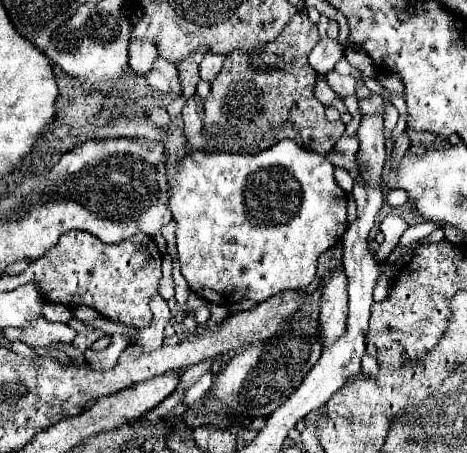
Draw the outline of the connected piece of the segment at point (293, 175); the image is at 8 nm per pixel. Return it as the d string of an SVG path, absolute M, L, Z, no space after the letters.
M280 140L278 144L258 152L256 156L250 154L232 154L232 152L224 152L224 150L194 150L188 156L184 156L174 172L170 174L168 180L168 196L170 196L170 210L174 214L176 220L176 242L178 242L178 260L180 260L180 268L182 274L188 282L188 286L192 288L192 292L196 292L200 298L214 302L214 304L236 304L238 300L254 300L254 302L264 302L270 296L276 296L280 292L286 290L302 290L306 288L314 278L316 278L316 264L318 258L336 246L336 238L340 242L342 234L348 228L348 220L346 220L346 192L336 184L334 180L334 166L328 164L322 156L318 156L316 152L308 152L304 148L300 148L294 140Z

